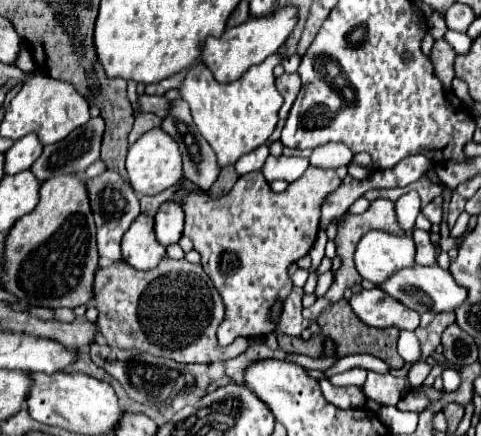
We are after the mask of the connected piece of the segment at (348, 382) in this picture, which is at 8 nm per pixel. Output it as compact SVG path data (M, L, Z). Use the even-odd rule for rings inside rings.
M352 368L352 370L348 370L348 372L334 374L334 376L330 378L330 382L332 382L334 386L364 386L366 374L368 374L368 370L364 370L364 368Z

